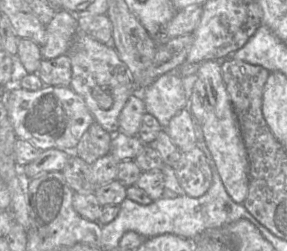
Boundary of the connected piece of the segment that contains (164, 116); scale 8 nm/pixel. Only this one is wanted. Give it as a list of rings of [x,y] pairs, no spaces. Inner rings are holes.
[[[177,72],[159,76],[138,93],[143,97],[145,112],[155,116],[163,128],[173,116],[187,108],[187,97]]]

